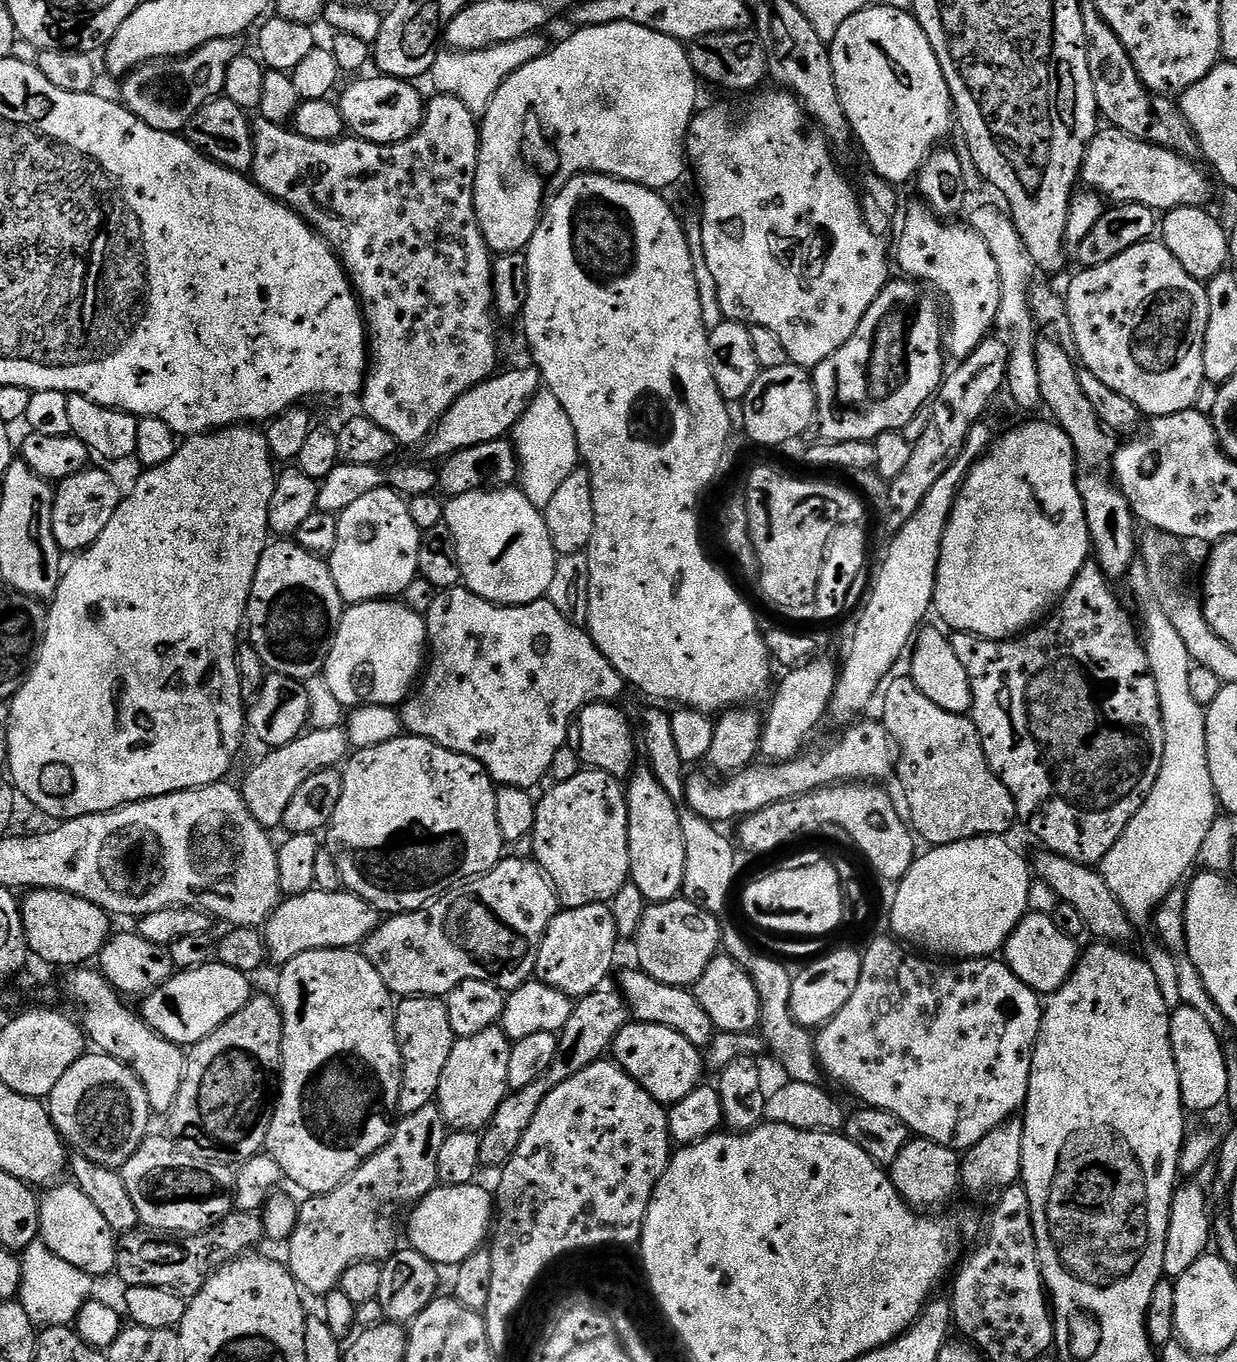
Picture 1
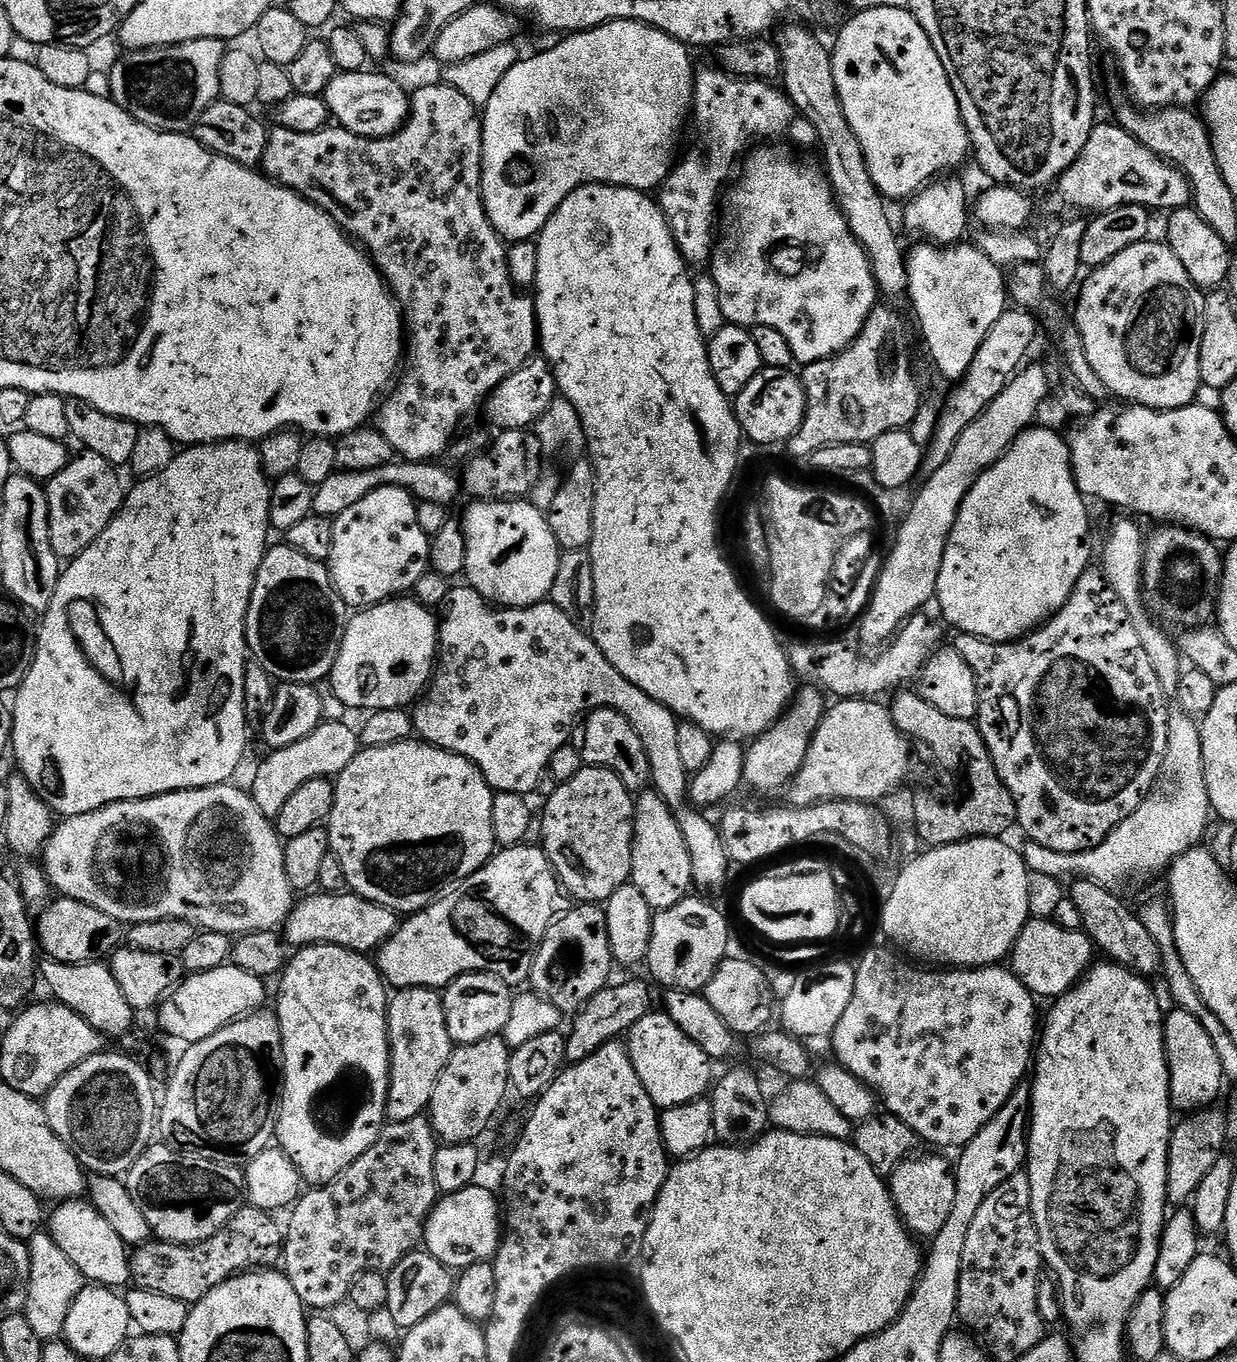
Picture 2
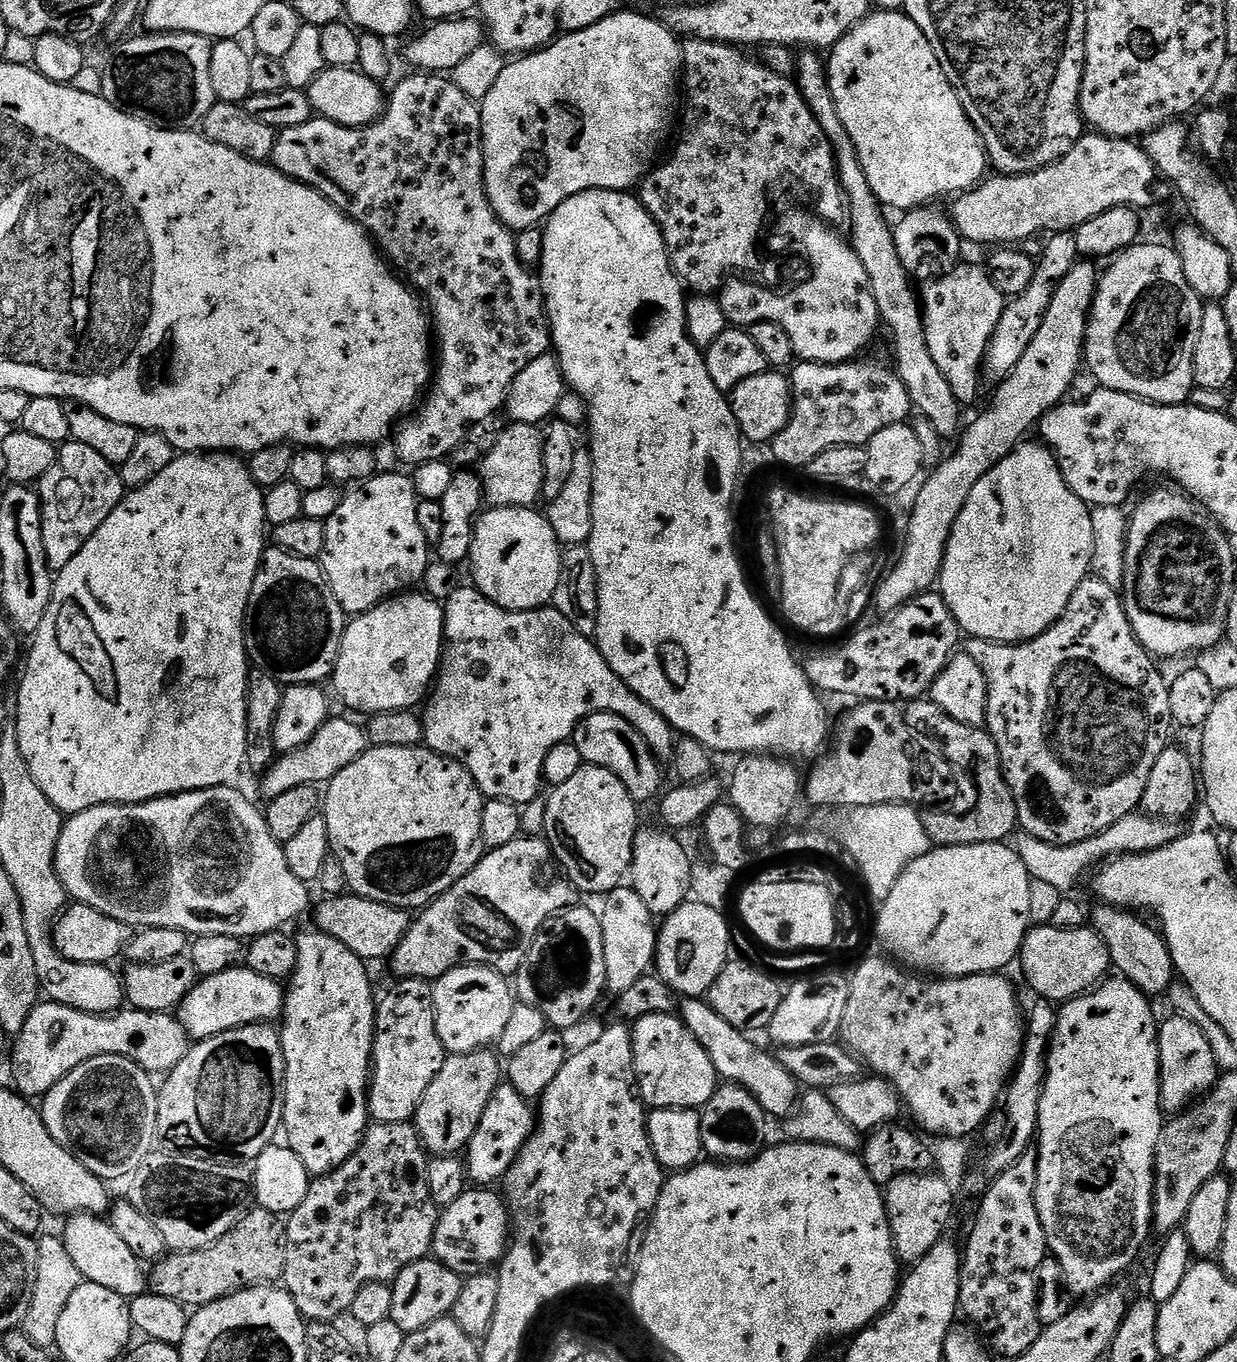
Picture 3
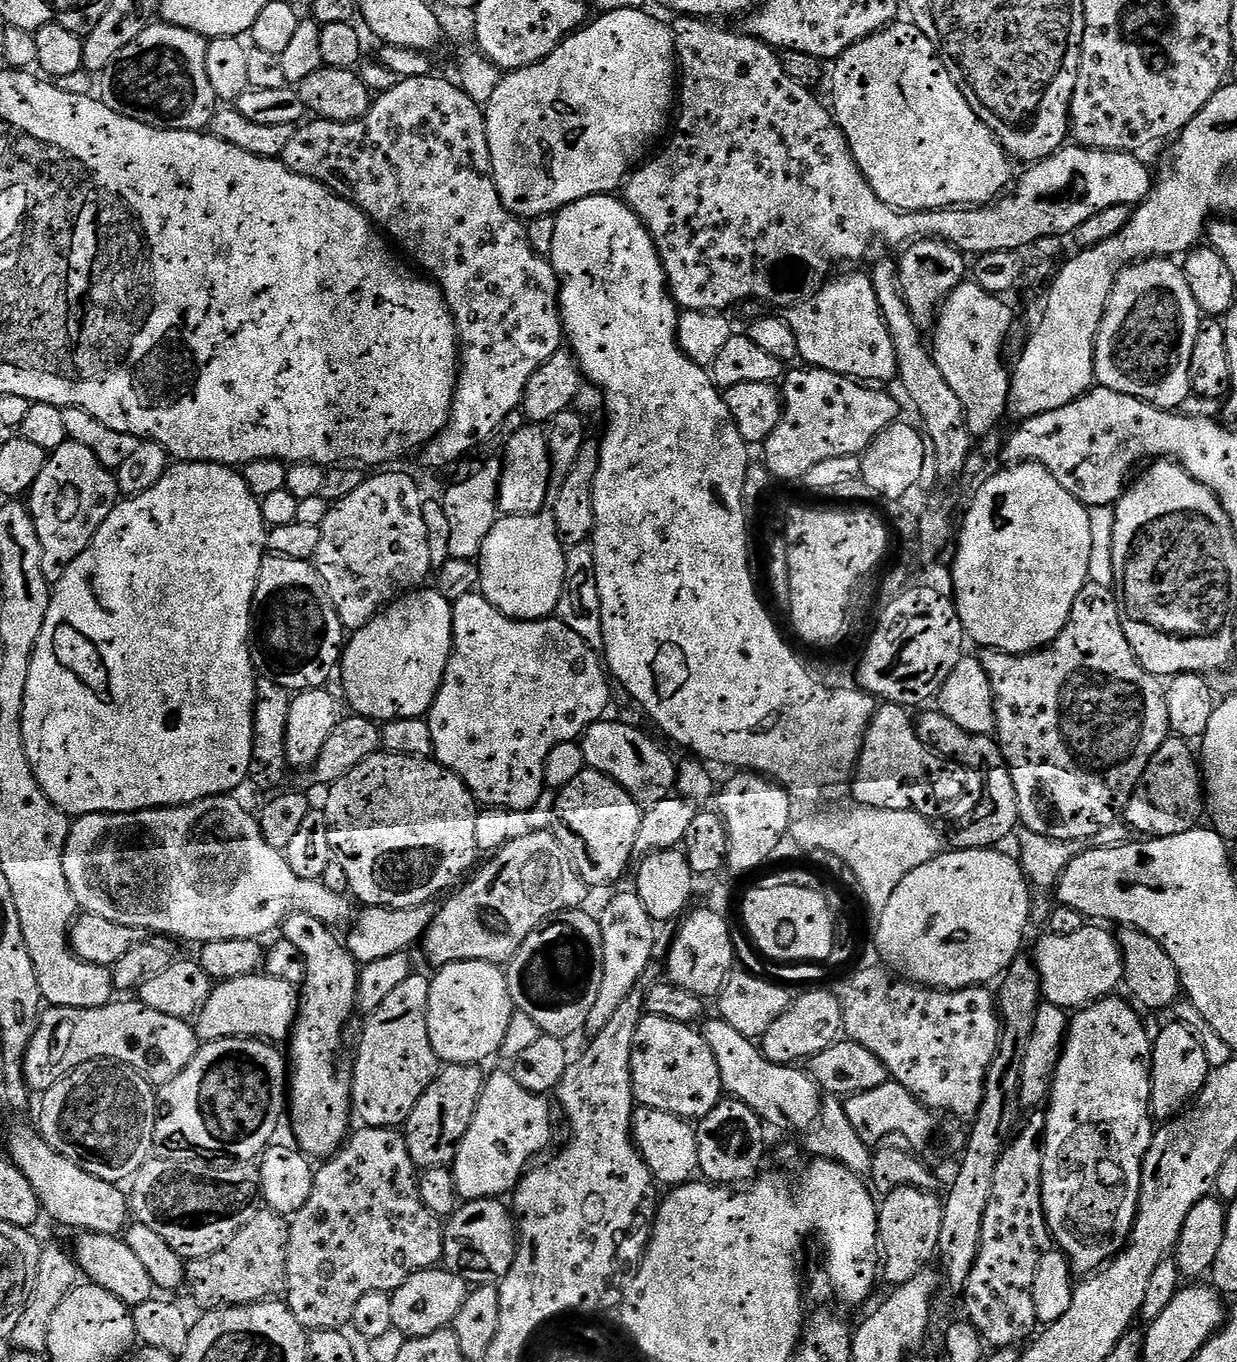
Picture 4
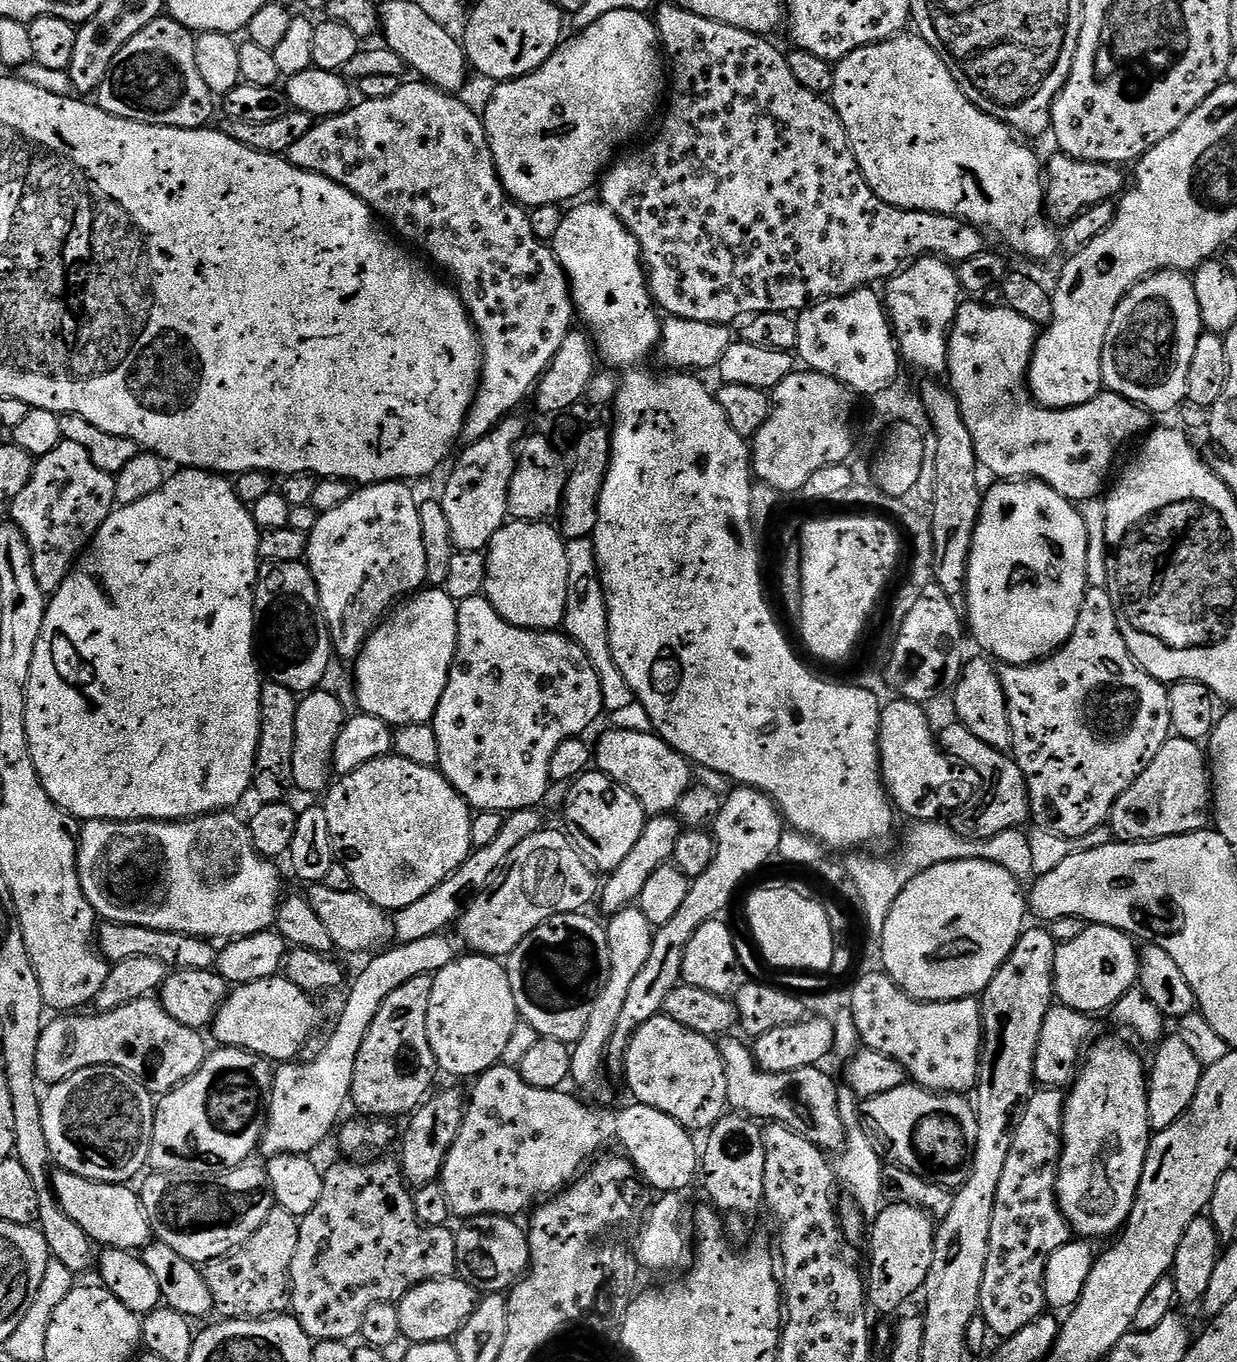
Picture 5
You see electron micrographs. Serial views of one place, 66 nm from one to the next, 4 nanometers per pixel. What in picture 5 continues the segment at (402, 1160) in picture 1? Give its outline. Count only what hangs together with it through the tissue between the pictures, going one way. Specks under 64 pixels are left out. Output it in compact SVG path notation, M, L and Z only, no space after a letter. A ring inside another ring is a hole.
M399 1159L368 1160L365 1164L344 1160L341 1164L330 1165L324 1172L318 1203L310 1214L299 1217L299 1221L298 1250L294 1250L292 1263L290 1308L302 1330L306 1330L313 1341L351 1341L359 1337L362 1318L366 1318L370 1306L398 1302L422 1282L447 1280L457 1275L456 1232L448 1226L429 1228L418 1218L416 1198L404 1179Z

